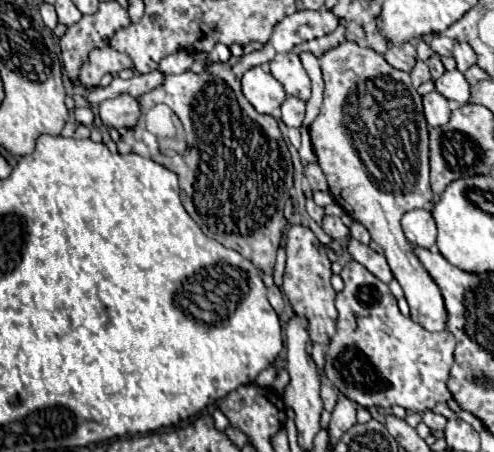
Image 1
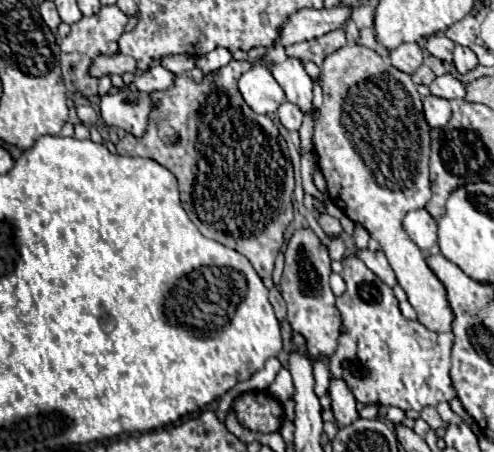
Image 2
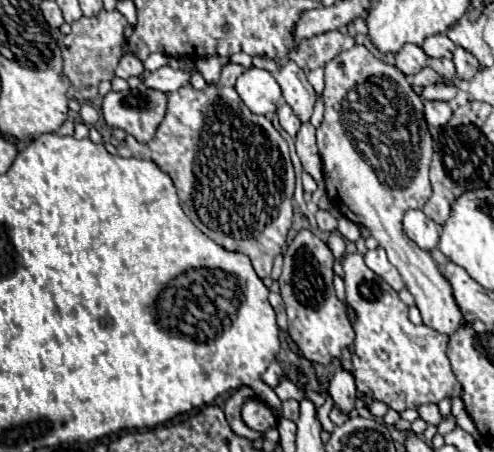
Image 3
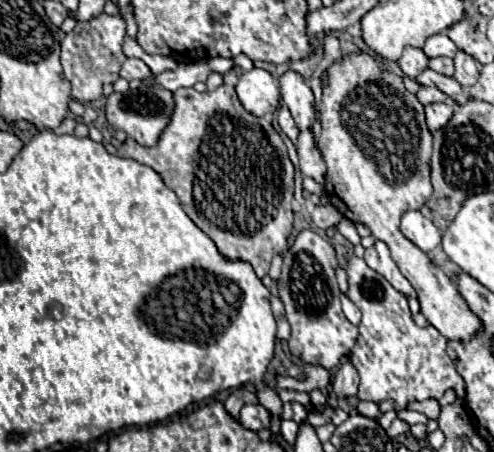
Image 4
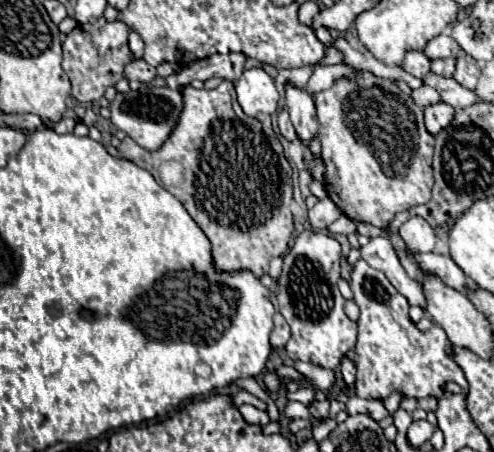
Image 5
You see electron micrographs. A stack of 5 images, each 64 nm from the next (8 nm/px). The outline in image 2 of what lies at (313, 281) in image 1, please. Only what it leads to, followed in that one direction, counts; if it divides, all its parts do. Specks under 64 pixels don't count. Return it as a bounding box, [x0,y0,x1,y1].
[280,228,342,358]

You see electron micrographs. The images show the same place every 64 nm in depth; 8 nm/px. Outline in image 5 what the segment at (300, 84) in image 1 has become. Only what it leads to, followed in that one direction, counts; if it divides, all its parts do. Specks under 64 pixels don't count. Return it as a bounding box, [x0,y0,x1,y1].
[286,84,318,144]

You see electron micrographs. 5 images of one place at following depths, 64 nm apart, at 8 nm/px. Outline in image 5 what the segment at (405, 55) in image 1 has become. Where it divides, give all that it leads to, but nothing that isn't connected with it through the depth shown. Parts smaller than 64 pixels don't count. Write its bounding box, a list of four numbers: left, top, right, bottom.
[402,50,430,78]

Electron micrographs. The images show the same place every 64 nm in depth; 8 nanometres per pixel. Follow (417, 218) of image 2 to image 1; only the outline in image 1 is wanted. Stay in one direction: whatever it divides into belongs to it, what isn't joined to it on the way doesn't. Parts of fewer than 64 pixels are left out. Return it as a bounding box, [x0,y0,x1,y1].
[402,208,436,248]

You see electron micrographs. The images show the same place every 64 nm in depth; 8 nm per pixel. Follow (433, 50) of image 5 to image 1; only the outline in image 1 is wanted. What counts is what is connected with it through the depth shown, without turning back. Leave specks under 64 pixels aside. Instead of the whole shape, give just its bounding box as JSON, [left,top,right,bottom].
[430,34,454,56]

